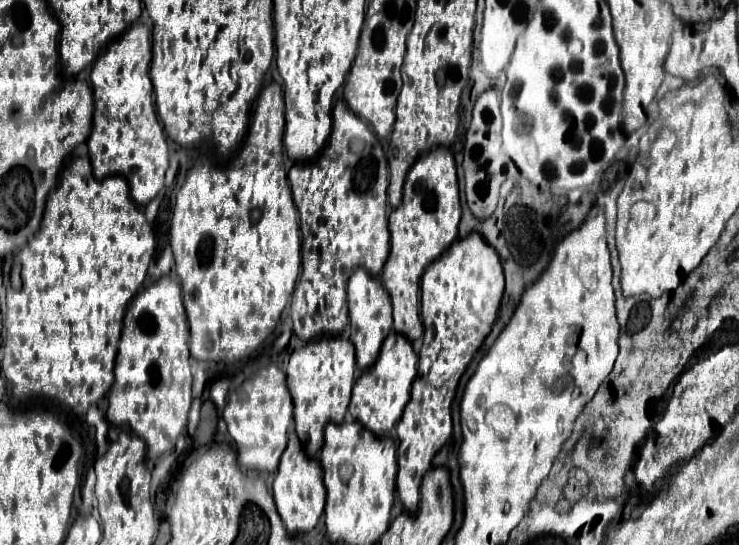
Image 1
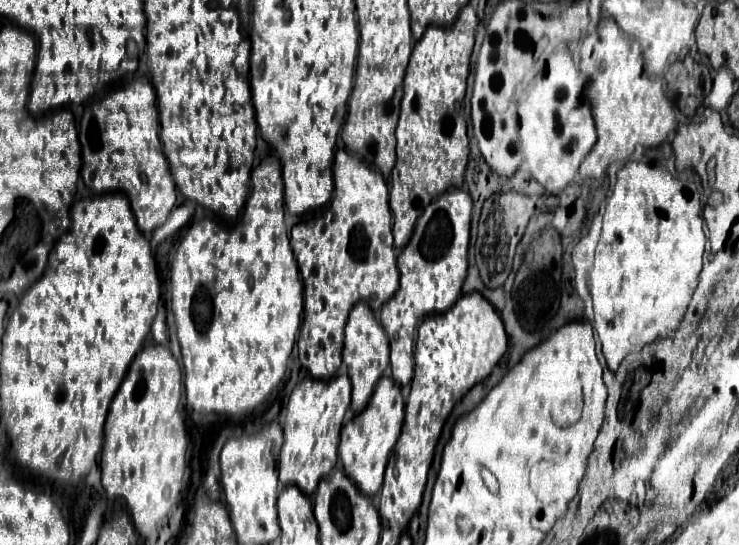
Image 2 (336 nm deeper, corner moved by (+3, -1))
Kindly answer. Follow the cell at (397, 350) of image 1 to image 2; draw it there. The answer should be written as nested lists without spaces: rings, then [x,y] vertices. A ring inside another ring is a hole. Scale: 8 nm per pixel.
[[[383,376],[377,382],[367,408],[363,408],[363,412],[355,414],[341,428],[339,458],[343,462],[345,472],[349,474],[349,478],[353,478],[353,482],[357,484],[357,488],[361,490],[361,494],[375,496],[377,490],[381,488],[381,484],[383,484],[383,472],[385,472],[389,454],[391,454],[391,450],[393,450],[399,434],[401,434],[403,416],[405,416],[403,390],[401,390],[399,382],[395,382],[389,376]]]

